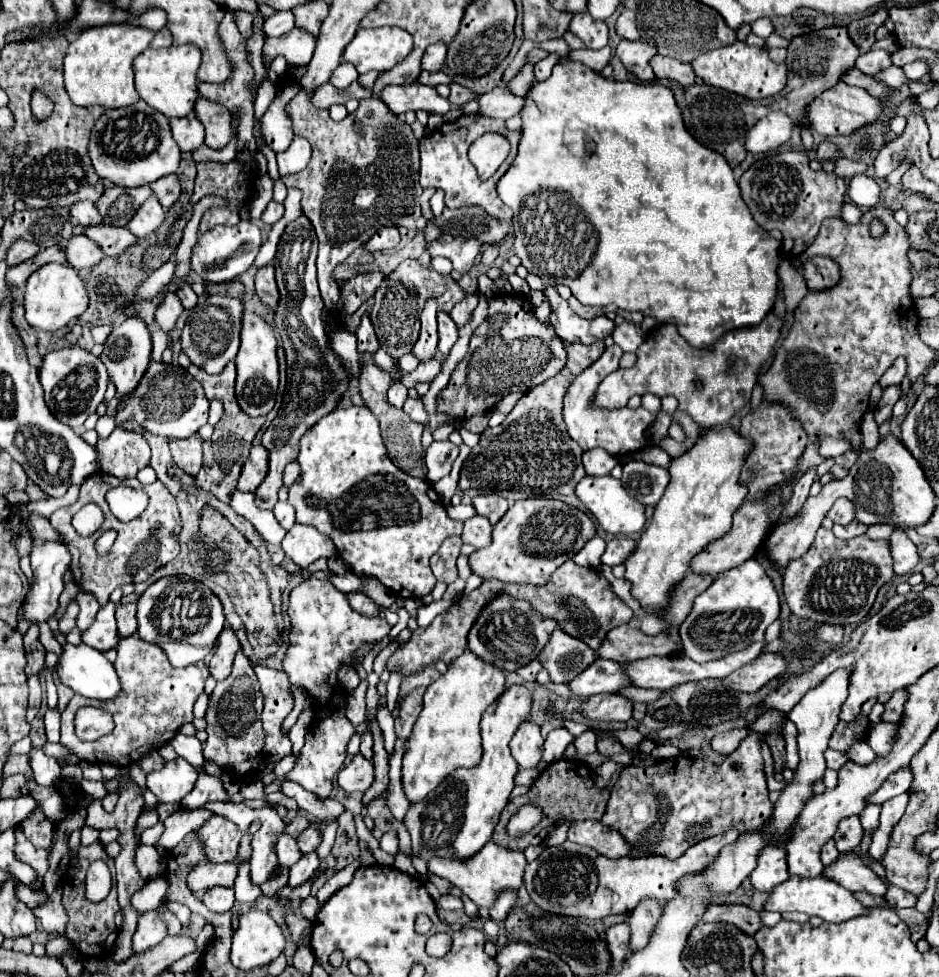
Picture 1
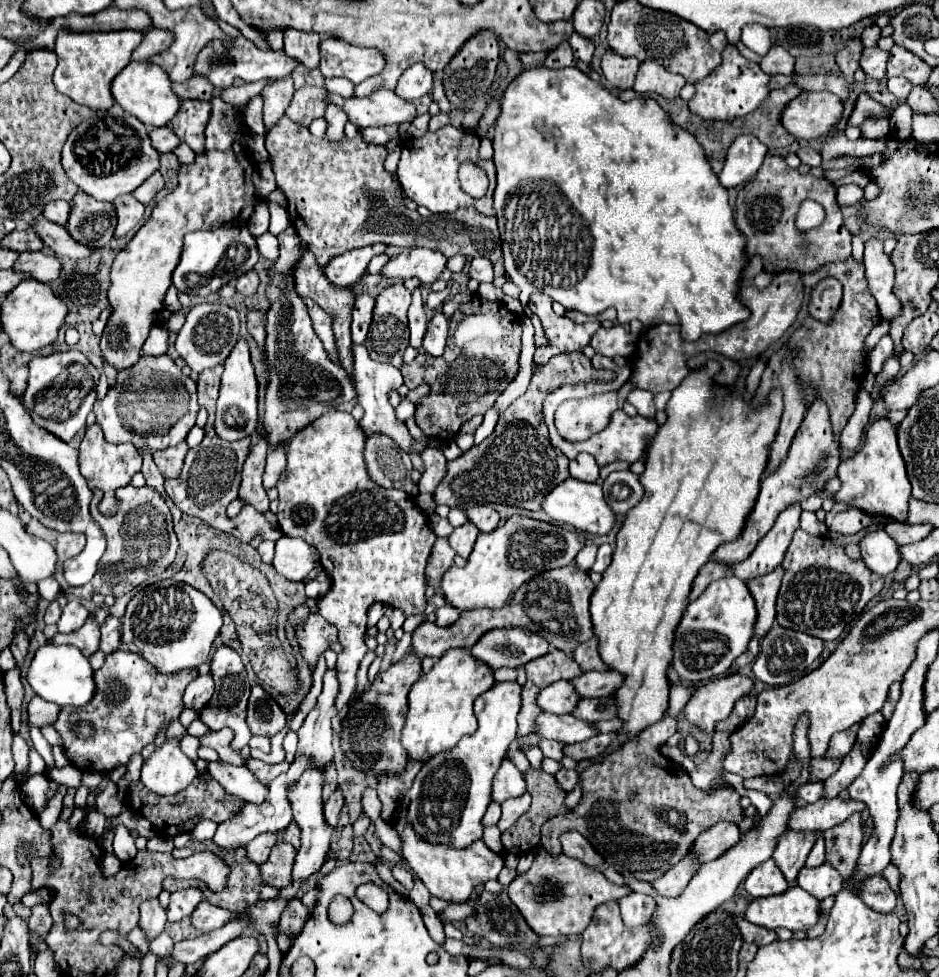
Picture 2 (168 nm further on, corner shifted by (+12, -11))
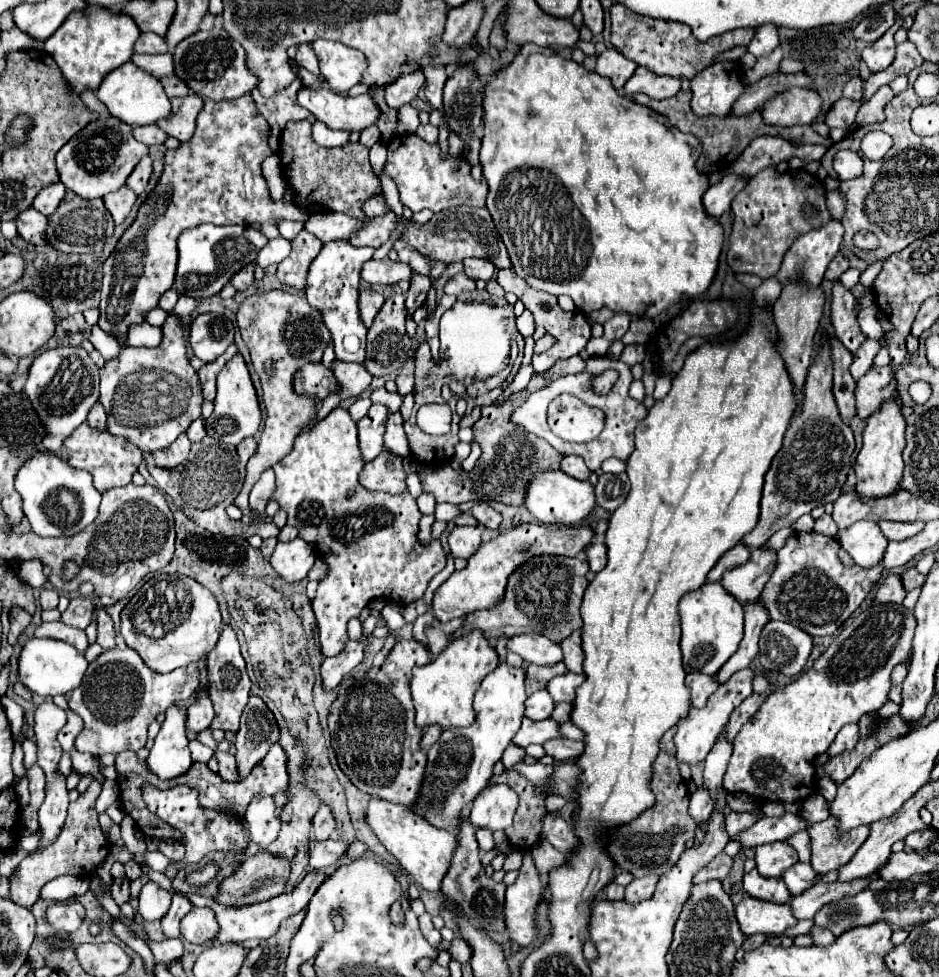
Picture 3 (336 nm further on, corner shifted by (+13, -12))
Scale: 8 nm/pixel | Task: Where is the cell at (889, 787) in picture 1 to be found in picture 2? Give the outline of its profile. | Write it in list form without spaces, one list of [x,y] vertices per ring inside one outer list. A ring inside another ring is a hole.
[[[817,800],[813,804],[807,804],[803,808],[795,808],[789,814],[787,820],[787,830],[797,830],[797,832],[825,832],[827,828],[833,828],[841,824],[849,812],[863,810],[865,804],[857,800]]]

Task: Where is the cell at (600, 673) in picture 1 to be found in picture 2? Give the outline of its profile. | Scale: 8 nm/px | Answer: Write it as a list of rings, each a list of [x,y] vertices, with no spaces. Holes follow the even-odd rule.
[[[567,680],[553,682],[537,696],[537,706],[543,712],[551,712],[551,714],[569,714],[573,712],[577,702],[579,702],[579,696],[573,692],[573,688],[569,688]]]

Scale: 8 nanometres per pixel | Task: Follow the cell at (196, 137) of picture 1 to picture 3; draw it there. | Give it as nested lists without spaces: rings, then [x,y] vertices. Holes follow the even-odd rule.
[[[144,125],[144,127],[134,127],[134,137],[142,141],[144,145],[162,145],[168,135],[158,127],[158,125]]]

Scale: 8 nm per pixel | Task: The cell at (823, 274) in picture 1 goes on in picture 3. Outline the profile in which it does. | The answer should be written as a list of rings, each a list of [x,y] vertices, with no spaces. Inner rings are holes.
[[[836,281],[832,287],[830,321],[836,337],[844,343],[844,347],[848,347],[850,353],[856,353],[866,341],[866,335],[862,333],[858,319],[854,317],[854,297],[840,281]]]

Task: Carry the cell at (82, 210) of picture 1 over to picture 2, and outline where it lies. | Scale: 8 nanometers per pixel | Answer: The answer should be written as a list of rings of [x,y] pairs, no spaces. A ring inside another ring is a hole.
[[[53,200],[53,202],[45,204],[45,208],[43,208],[43,216],[53,220],[55,224],[61,224],[61,226],[67,224],[69,212],[71,212],[71,204],[65,200]]]

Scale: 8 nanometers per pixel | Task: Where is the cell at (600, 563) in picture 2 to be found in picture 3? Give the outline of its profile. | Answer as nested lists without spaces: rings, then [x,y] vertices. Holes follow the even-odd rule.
[[[594,541],[594,543],[588,547],[586,555],[588,555],[590,571],[598,573],[598,571],[602,571],[602,569],[606,567],[606,561],[608,561],[608,559],[606,559],[606,545],[604,545],[602,541]]]

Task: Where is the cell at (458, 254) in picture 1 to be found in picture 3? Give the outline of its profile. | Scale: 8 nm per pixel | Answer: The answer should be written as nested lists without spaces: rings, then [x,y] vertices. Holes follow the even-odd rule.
[[[370,259],[362,267],[362,281],[368,285],[394,285],[394,283],[410,281],[410,279],[412,279],[412,267],[402,261]]]

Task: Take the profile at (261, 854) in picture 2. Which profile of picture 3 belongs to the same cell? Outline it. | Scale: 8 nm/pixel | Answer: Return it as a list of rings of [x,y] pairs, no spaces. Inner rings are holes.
[[[254,797],[244,817],[250,841],[254,841],[260,851],[264,851],[278,837],[280,831],[280,815],[274,807],[272,797]]]

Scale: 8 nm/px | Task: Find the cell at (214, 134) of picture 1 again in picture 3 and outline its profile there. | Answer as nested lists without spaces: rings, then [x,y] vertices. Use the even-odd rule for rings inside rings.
[[[190,93],[186,97],[174,97],[170,101],[172,101],[172,115],[166,119],[160,119],[158,127],[164,129],[170,137],[176,137],[180,143],[190,141],[196,127],[194,121],[200,109],[204,107],[204,101],[196,93]]]

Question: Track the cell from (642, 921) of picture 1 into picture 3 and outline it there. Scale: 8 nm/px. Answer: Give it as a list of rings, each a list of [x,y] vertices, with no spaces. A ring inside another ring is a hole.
[[[648,875],[648,877],[642,877],[642,879],[634,879],[634,881],[626,887],[624,901],[632,903],[632,905],[642,903],[642,901],[648,901],[648,899],[654,895],[656,881],[658,881],[658,877],[654,877],[654,875]]]

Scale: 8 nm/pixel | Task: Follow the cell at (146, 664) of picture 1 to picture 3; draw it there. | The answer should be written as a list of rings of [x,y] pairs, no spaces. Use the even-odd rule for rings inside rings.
[[[134,649],[104,651],[88,665],[80,689],[74,689],[68,701],[70,709],[84,721],[84,729],[76,737],[76,749],[94,757],[142,749],[148,741],[148,725],[166,713],[176,699],[190,699],[198,685],[200,675],[196,663],[162,675],[148,669]]]

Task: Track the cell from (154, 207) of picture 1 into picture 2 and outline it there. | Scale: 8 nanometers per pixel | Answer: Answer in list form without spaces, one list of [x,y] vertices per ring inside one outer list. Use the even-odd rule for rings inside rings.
[[[125,194],[119,196],[115,202],[115,212],[117,212],[117,228],[115,228],[115,236],[125,236],[129,230],[133,230],[141,218],[143,218],[143,210],[145,206],[133,198],[133,194]]]

